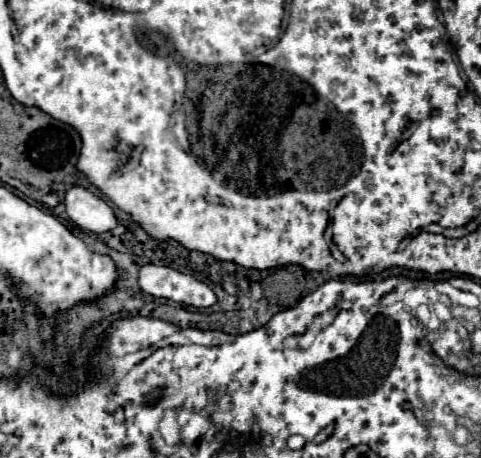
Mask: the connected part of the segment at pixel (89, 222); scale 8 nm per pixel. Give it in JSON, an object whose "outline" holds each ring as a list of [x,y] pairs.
{"outline":[[[70,187],[64,197],[68,217],[84,231],[106,233],[118,225],[112,207],[84,187]]]}

